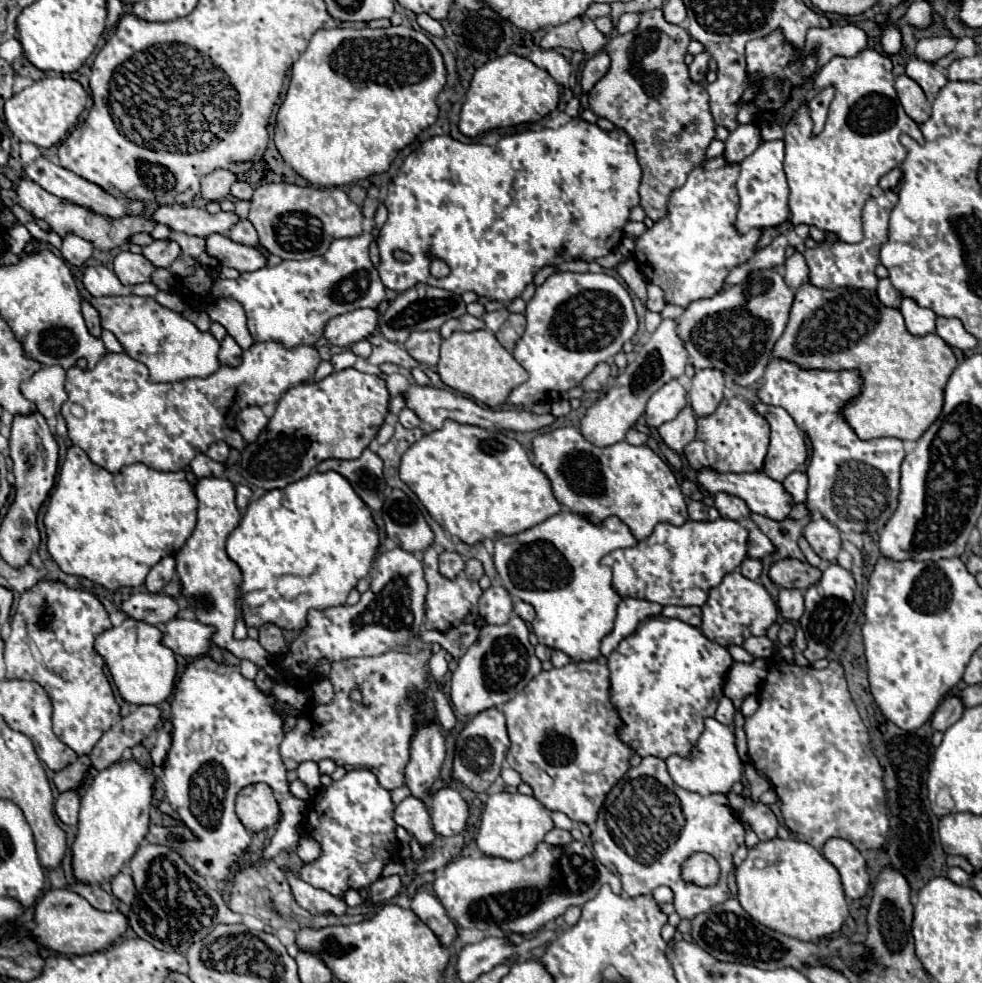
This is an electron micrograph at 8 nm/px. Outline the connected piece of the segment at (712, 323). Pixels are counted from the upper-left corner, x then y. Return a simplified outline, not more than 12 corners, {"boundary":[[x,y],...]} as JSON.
{"boundary":[[751,272],[691,302],[677,334],[695,370],[755,384],[795,292]]}

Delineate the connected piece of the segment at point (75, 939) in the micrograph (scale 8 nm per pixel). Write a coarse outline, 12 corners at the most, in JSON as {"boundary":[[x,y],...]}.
{"boundary":[[69,890],[37,902],[33,936],[67,956],[105,950],[127,930]]}

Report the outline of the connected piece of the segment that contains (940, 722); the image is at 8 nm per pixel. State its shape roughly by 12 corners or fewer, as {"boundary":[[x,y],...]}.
{"boundary":[[957,696],[945,698],[931,718],[943,732],[961,718],[965,706]]}

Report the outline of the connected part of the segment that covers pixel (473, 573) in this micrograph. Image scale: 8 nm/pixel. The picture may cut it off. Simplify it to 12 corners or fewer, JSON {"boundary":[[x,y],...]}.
{"boundary":[[467,560],[463,574],[469,580],[483,576],[479,560]]}

